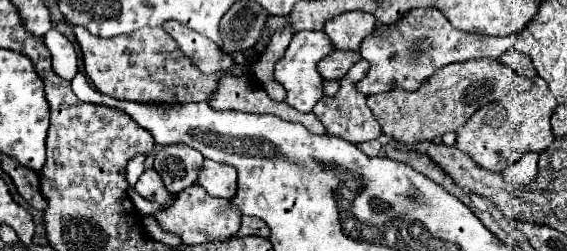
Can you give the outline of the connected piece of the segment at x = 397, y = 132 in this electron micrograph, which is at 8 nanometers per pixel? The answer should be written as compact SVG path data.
M478 59L452 63L434 73L418 91L388 91L382 95L370 95L368 107L372 109L382 133L404 145L418 145L420 141L434 141L448 131L460 129L478 107L494 103L510 91L528 91L532 79L514 73L508 65L496 59Z

